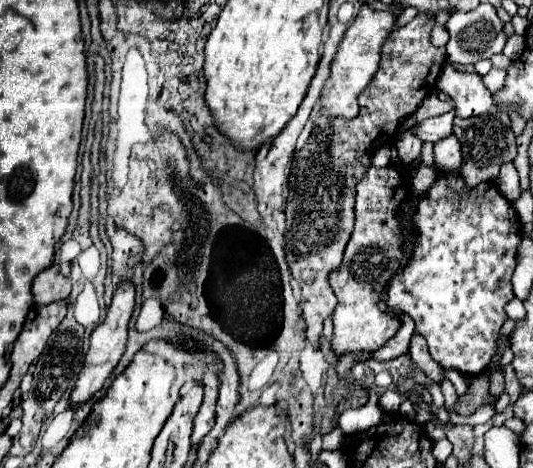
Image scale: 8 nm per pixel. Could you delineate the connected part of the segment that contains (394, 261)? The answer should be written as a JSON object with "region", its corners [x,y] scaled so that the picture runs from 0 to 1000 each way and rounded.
{"region":[[[692,355],[685,376],[674,385],[674,393],[666,397],[666,487],[659,496],[659,509],[651,517],[647,530],[647,547],[644,547],[644,564],[617,590],[621,615],[632,632],[632,658],[625,667],[625,722],[621,722],[621,748],[640,761],[640,756],[659,756],[659,752],[674,752],[674,748],[711,748],[730,722],[741,718],[741,709],[749,705],[752,688],[730,671],[722,671],[719,662],[707,658],[707,641],[711,628],[726,615],[730,598],[752,577],[752,556],[756,556],[756,487],[752,474],[745,466],[745,449],[752,427],[760,423],[767,393],[764,393],[764,372],[745,363],[745,359],[700,359]]]}

